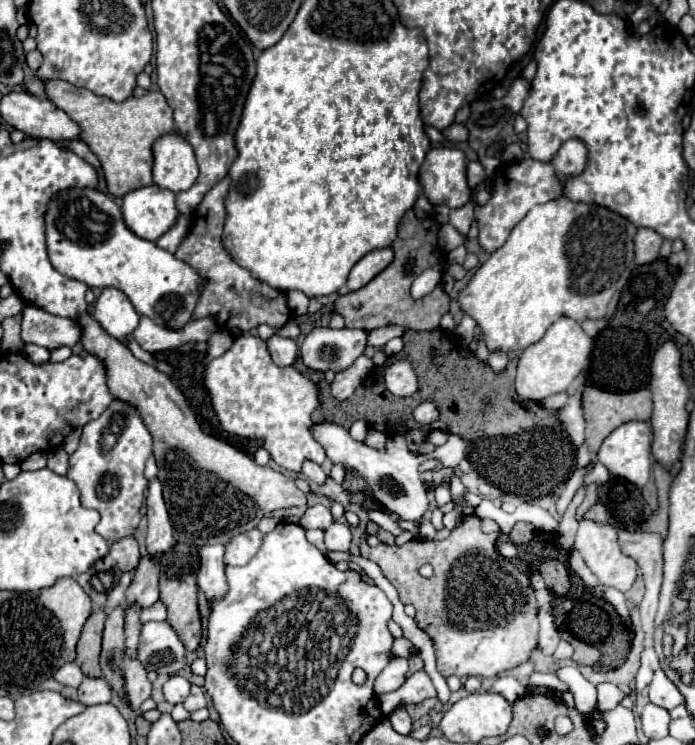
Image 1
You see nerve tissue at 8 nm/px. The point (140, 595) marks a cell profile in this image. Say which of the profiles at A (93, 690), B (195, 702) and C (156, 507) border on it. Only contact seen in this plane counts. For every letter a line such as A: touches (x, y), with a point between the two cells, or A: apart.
A: apart
B: apart
C: touches (150, 556)

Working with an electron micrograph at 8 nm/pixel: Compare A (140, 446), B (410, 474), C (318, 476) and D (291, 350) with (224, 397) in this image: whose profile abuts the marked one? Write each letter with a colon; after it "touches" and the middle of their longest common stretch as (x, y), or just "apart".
A: apart
B: touches (319, 442)
C: touches (311, 461)
D: touches (273, 360)

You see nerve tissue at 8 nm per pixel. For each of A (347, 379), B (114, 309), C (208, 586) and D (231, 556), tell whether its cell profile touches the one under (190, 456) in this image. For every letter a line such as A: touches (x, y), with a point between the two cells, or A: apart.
A: apart
B: touches (103, 328)
C: touches (211, 544)
D: touches (241, 533)

